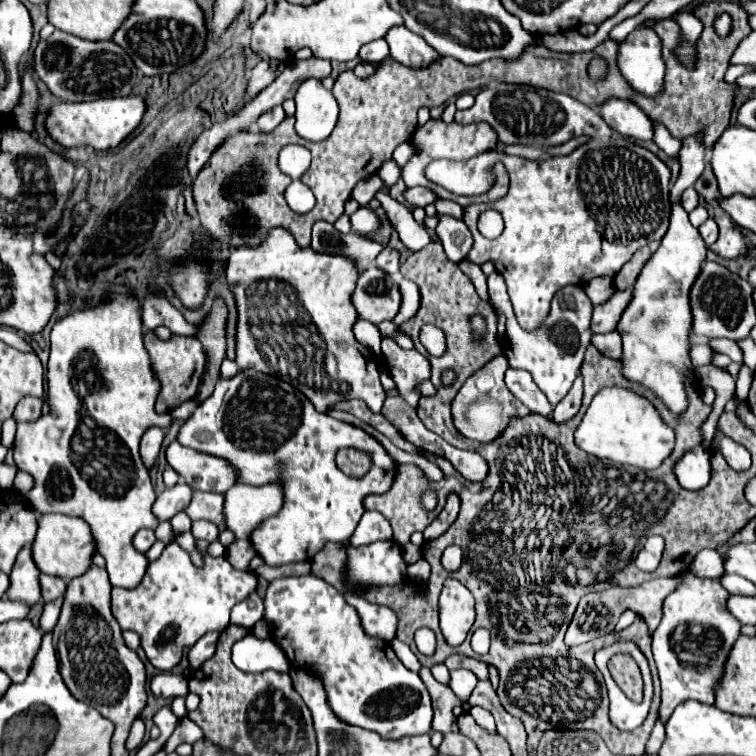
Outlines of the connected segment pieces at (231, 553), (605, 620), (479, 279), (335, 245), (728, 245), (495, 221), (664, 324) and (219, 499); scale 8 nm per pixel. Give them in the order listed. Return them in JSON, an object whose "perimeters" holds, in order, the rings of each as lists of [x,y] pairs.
{"perimeters":[[[[234,539],[234,543],[226,549],[226,559],[236,569],[244,569],[246,563],[250,563],[250,559],[254,555],[256,553],[252,551],[252,545],[248,541],[244,541],[244,539]]],[[[670,577],[670,579],[652,579],[652,581],[646,581],[638,587],[618,587],[618,585],[612,585],[600,593],[588,593],[580,599],[578,603],[578,609],[574,613],[574,619],[566,631],[566,645],[568,647],[576,647],[576,645],[582,645],[594,637],[602,637],[602,635],[608,635],[614,631],[620,615],[626,611],[626,609],[632,609],[646,625],[648,625],[648,631],[652,633],[658,623],[660,623],[660,607],[662,607],[662,601],[664,597],[674,591],[678,579],[676,577]]],[[[463,260],[459,263],[459,267],[462,272],[470,277],[478,295],[488,301],[488,295],[486,295],[486,275],[482,273],[480,266]]],[[[316,221],[312,227],[312,243],[310,247],[318,253],[332,253],[332,255],[346,255],[356,261],[360,267],[360,273],[372,265],[372,261],[378,257],[378,253],[384,249],[384,245],[376,241],[368,241],[364,237],[358,237],[356,233],[342,235],[334,229],[328,221]]],[[[718,213],[714,217],[714,221],[718,223],[718,229],[720,229],[720,237],[718,241],[710,247],[714,253],[718,253],[720,257],[726,257],[726,259],[736,259],[740,257],[742,253],[746,253],[748,247],[746,241],[744,241],[744,235],[740,233],[740,229],[732,223],[732,219],[726,215],[726,213]]],[[[489,209],[483,212],[478,220],[479,230],[503,230],[504,222],[499,212]]],[[[702,133],[690,135],[682,139],[680,147],[680,175],[670,191],[670,227],[660,241],[660,247],[652,255],[652,259],[642,269],[638,281],[636,281],[636,295],[632,303],[628,305],[628,311],[624,311],[620,319],[620,335],[624,341],[624,375],[632,381],[642,383],[644,387],[650,387],[656,391],[656,395],[668,405],[672,413],[682,413],[686,407],[686,395],[684,395],[684,375],[690,375],[694,371],[690,357],[688,357],[688,337],[690,337],[690,325],[692,325],[692,313],[688,311],[688,287],[692,287],[696,275],[700,273],[700,267],[706,259],[706,243],[702,241],[700,233],[692,223],[688,221],[688,213],[684,211],[680,203],[680,195],[684,189],[692,187],[694,181],[702,175],[706,163],[706,147],[702,141]]],[[[194,491],[194,497],[192,497],[190,505],[186,507],[186,513],[190,519],[208,519],[208,521],[216,523],[220,529],[224,529],[222,515],[220,515],[222,503],[224,503],[224,495]]]]}

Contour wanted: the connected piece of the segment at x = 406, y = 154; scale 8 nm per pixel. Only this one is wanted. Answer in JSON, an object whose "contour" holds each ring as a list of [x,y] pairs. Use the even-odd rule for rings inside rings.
{"contour":[[[410,139],[410,141],[404,141],[402,145],[398,145],[392,157],[398,163],[398,167],[404,167],[414,157],[414,153],[416,153],[416,143],[412,143],[412,139]]]}

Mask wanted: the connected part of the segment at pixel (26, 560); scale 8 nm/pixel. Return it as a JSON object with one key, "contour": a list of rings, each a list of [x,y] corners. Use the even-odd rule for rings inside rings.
{"contour":[[[30,545],[24,547],[24,551],[20,551],[20,555],[16,557],[14,569],[10,573],[10,587],[6,591],[6,597],[12,601],[20,601],[28,607],[36,605],[40,601],[40,583],[38,583],[38,575],[40,571],[36,569],[36,565],[32,563],[32,555],[30,555]]]}

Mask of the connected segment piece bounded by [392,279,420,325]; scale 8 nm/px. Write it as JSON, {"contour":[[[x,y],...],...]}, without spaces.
{"contour":[[[404,279],[404,281],[400,283],[400,295],[402,295],[402,305],[400,305],[398,315],[392,319],[396,325],[408,321],[408,319],[418,311],[418,305],[420,305],[418,287],[416,287],[412,281]]]}

